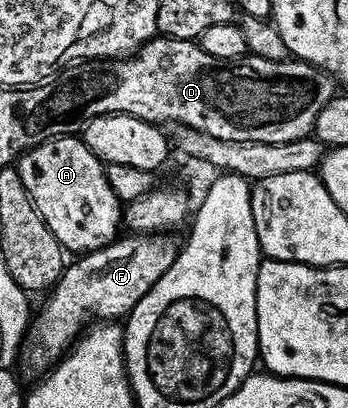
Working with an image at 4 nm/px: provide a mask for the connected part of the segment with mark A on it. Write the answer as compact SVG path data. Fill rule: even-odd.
M79 135L58 136L34 146L20 157L18 167L22 174L22 186L26 186L38 214L46 222L46 226L50 226L54 238L58 238L58 242L69 253L93 252L117 239L121 231L119 228L122 228L122 201L110 186L105 161L95 156Z

